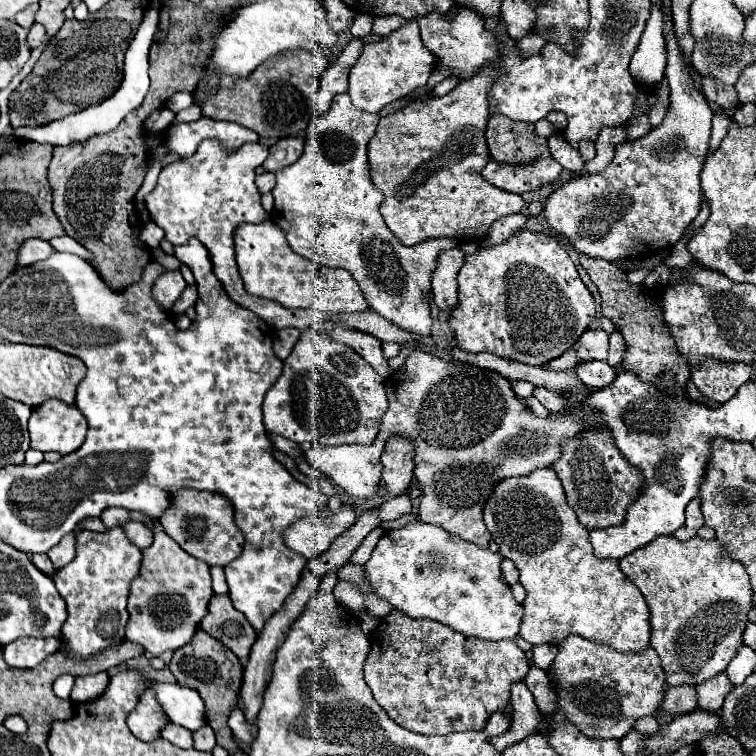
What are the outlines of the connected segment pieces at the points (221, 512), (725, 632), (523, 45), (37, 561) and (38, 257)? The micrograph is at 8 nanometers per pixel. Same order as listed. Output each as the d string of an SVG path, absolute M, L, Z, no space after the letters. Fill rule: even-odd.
M180 489L174 507L160 519L160 525L186 553L208 563L210 567L228 565L242 553L244 547L244 535L234 525L234 509L230 501L224 499L222 495L214 495L208 491Z
M660 535L648 545L622 557L620 569L642 591L650 607L650 647L662 661L668 685L698 685L726 671L726 667L742 647L742 633L748 625L748 613L752 609L754 593L744 565L740 561L734 561L720 541L706 541L700 537L680 541L674 535Z
M536 31L528 33L528 35L522 37L522 39L514 39L514 41L516 41L516 45L518 45L518 49L520 49L520 53L522 53L524 57L530 57L532 53L536 53L538 49L542 49L542 47L546 45L546 41L544 41L540 35L536 35Z
M32 555L32 563L34 563L40 571L44 571L44 573L48 573L48 575L54 575L54 565L52 565L52 561L48 559L48 555Z
M28 239L20 245L18 249L18 265L20 267L26 267L26 265L32 265L36 261L42 261L42 259L48 259L50 255L54 253L52 245L48 241L40 241L40 239Z

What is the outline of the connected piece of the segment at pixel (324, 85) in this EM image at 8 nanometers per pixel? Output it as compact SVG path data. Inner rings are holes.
M352 39L344 47L340 57L326 69L326 73L320 81L320 89L316 93L316 111L318 113L328 111L334 95L348 91L348 75L350 75L352 65L358 61L360 53L362 53L362 39Z

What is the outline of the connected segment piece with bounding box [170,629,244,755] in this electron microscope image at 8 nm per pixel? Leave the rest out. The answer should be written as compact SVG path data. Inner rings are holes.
M198 629L188 645L174 651L174 657L170 661L170 671L180 685L192 687L200 693L200 697L206 705L206 723L214 729L218 745L224 747L230 755L240 751L240 745L234 741L232 731L226 723L232 709L240 701L240 687L242 687L242 675L244 675L240 659L228 647L220 645L220 641L216 641L214 637L210 637L208 633Z

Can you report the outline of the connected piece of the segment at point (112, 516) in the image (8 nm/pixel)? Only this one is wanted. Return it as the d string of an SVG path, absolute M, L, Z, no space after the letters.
M112 507L112 509L106 509L102 515L100 515L102 523L110 529L110 527L116 527L116 525L124 525L130 517L128 517L128 511L126 509L120 509L120 507Z

